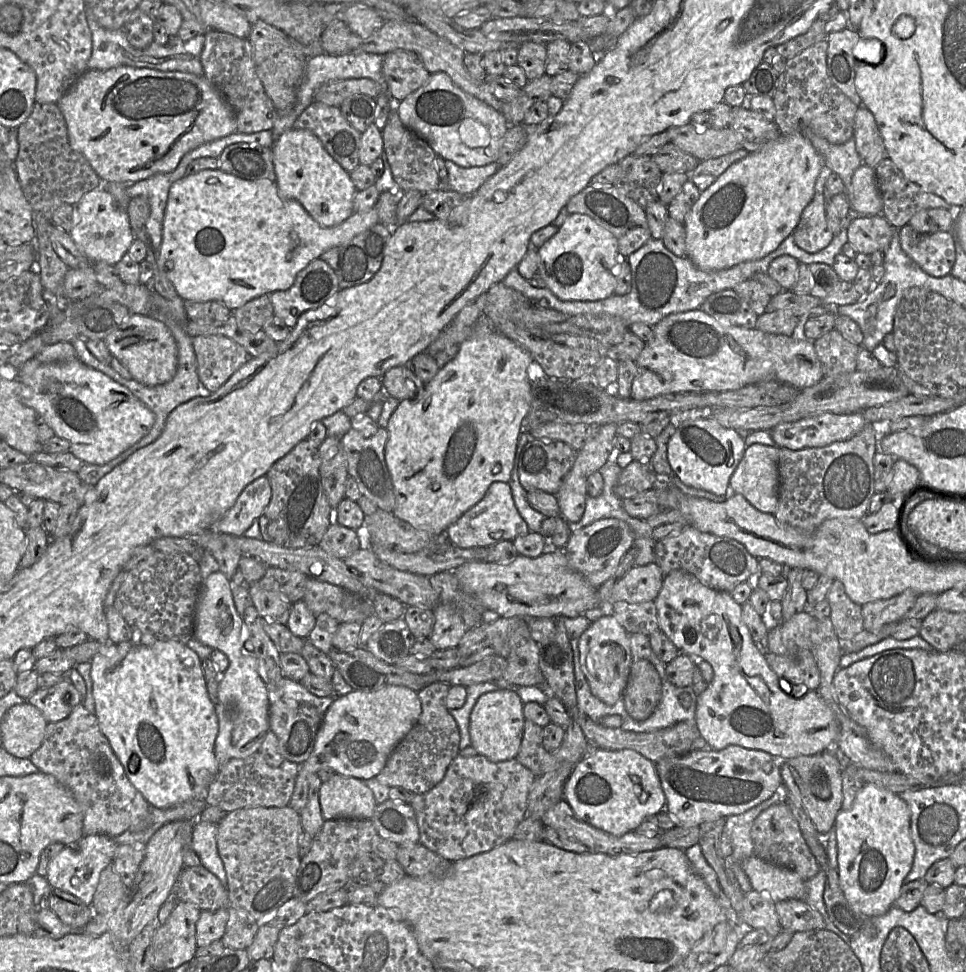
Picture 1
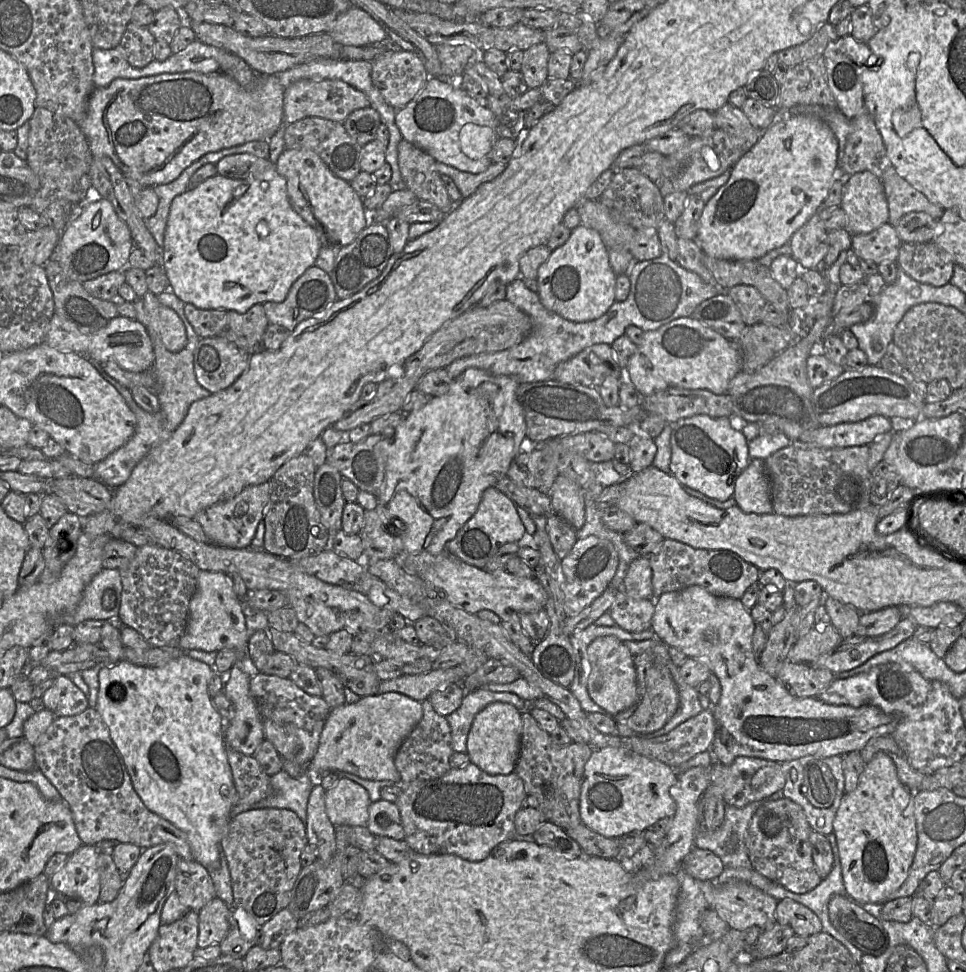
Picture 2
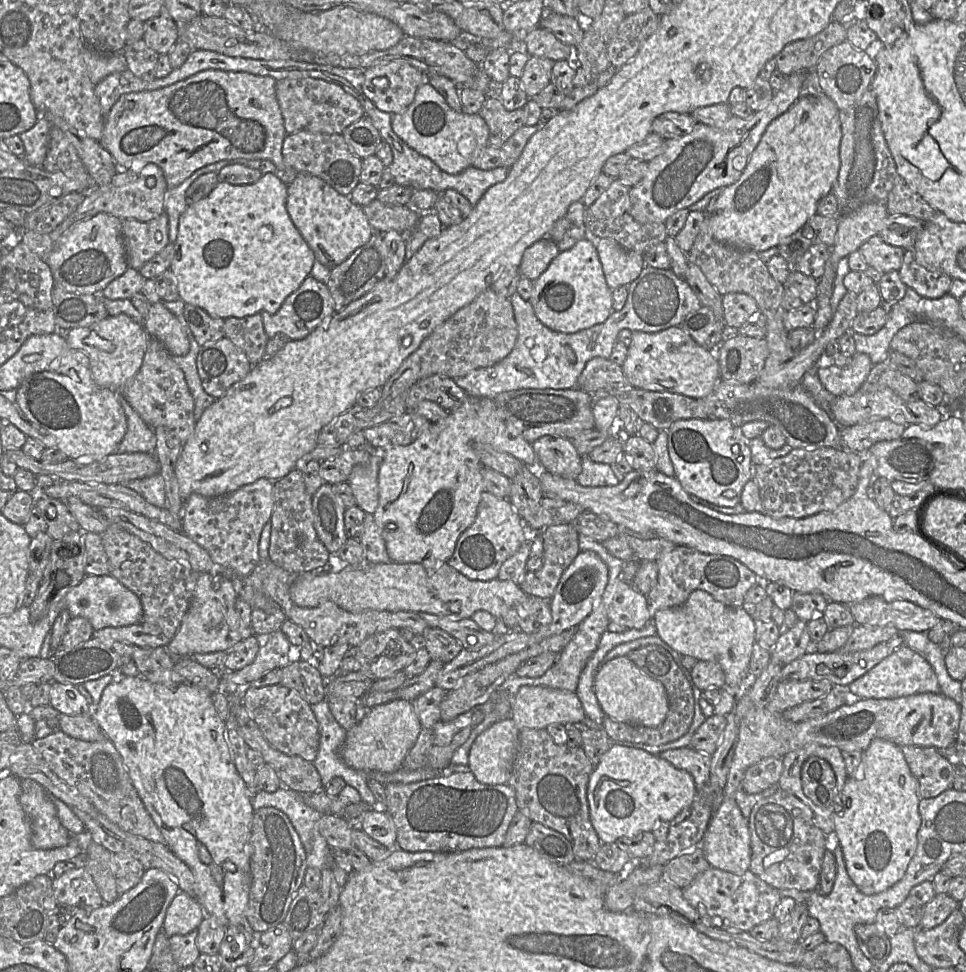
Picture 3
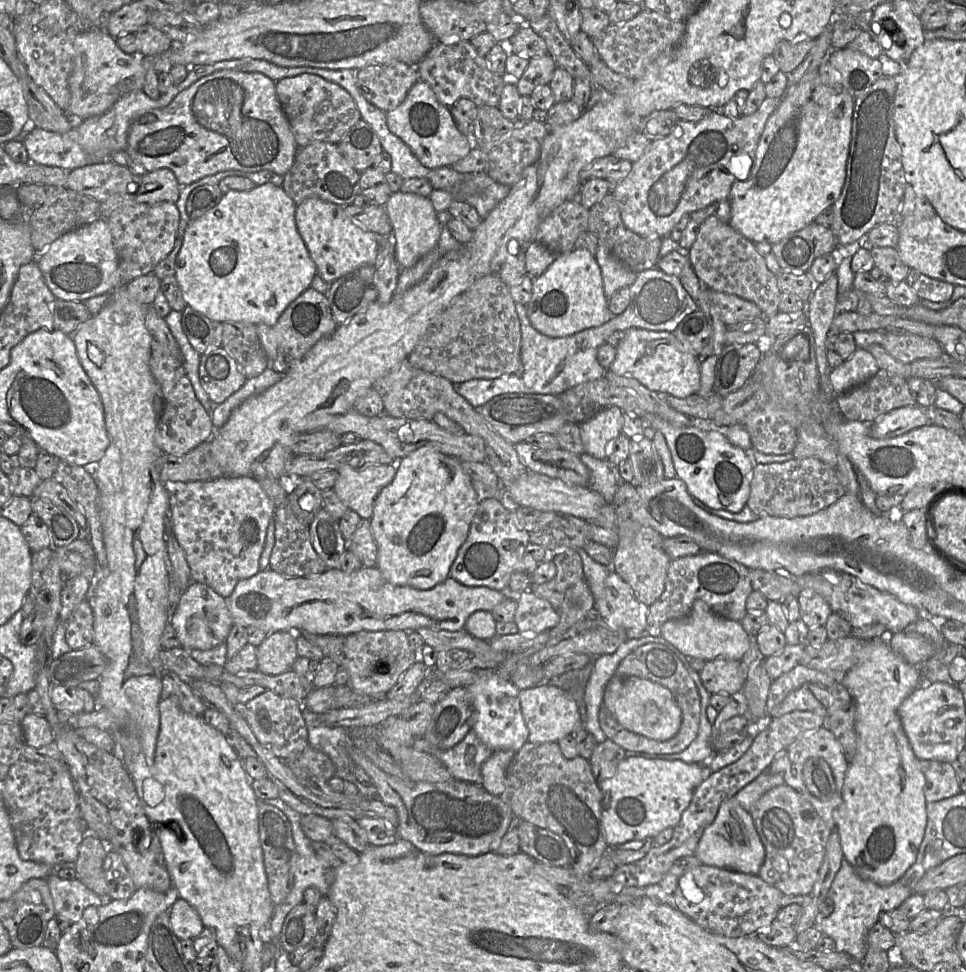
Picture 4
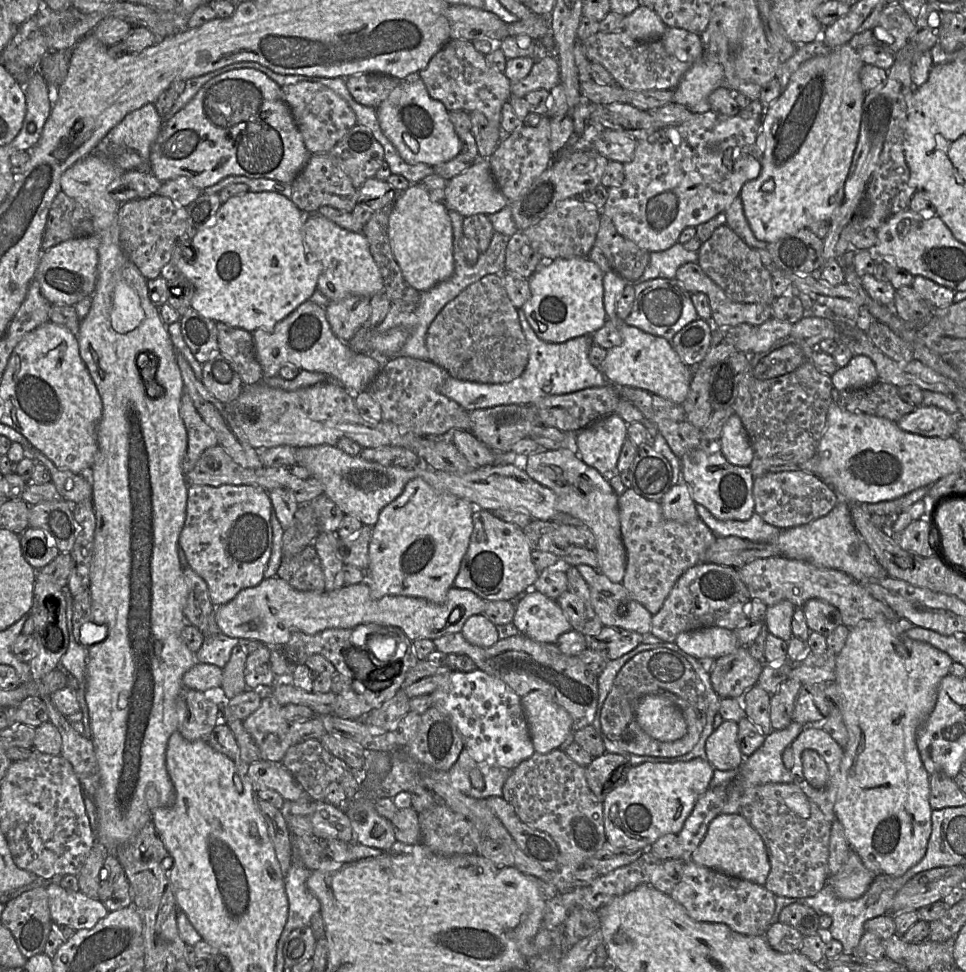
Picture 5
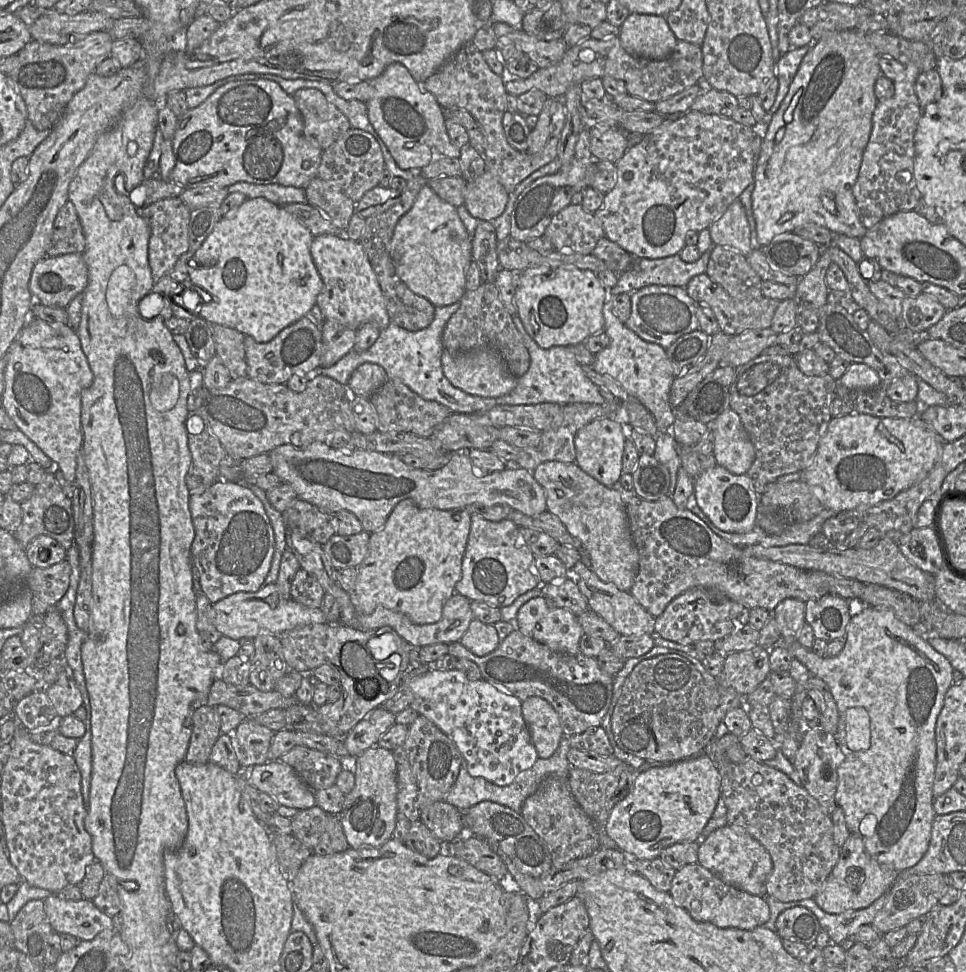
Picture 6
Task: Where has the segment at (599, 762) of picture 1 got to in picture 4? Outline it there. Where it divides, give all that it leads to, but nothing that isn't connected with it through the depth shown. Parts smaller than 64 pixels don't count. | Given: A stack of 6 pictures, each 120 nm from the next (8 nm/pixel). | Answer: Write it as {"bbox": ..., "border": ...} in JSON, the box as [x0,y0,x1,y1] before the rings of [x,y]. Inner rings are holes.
{"bbox":[599,756,711,845],"border":[[[626,756],[613,777],[599,782],[607,844],[622,845],[647,837],[654,838],[664,829],[675,827],[696,788],[711,774],[710,768],[702,768],[699,763]]]}

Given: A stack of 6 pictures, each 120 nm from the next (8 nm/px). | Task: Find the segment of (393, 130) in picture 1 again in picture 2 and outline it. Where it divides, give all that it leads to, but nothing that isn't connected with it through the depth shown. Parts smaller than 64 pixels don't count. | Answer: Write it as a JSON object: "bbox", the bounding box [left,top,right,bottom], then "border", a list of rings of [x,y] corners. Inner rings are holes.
{"bbox":[397,139,452,214],"border":[[[405,139],[398,143],[397,152],[405,189],[412,191],[418,200],[427,201],[448,214],[452,201],[435,168],[436,160]]]}

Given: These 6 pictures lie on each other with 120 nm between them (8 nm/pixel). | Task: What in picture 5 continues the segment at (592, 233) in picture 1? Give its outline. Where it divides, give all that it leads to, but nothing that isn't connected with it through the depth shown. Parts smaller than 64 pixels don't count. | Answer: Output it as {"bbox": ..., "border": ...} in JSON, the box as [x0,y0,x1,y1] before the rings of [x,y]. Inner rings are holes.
{"bbox":[522,257,608,343],"border":[[[587,257],[542,259],[542,265],[529,278],[530,298],[522,306],[525,316],[536,335],[550,343],[562,343],[582,335],[593,335],[608,320],[604,308],[604,273]]]}

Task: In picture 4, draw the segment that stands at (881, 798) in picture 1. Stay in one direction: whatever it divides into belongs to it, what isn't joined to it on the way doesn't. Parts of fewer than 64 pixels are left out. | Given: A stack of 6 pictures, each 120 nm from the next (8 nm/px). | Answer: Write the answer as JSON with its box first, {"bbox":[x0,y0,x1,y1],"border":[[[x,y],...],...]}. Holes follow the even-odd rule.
{"bbox":[833,641,927,885],"border":[[[871,641],[866,644],[861,657],[841,682],[856,703],[857,750],[845,777],[843,802],[833,811],[835,828],[840,837],[844,858],[862,879],[879,885],[889,885],[897,881],[915,863],[927,825],[925,776],[903,730],[898,712],[901,703],[920,687],[922,681],[921,666],[912,665],[902,659],[887,641]]]}

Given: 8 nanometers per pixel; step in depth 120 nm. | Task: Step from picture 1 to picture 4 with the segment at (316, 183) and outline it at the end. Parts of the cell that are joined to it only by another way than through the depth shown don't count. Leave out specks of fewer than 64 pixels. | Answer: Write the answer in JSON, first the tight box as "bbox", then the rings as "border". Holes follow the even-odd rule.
{"bbox":[296,198,385,284],"border":[[[308,198],[296,207],[297,230],[316,264],[317,274],[328,284],[362,265],[375,265],[380,250],[380,240],[384,240],[385,237],[353,223],[345,214],[344,207],[318,198]]]}

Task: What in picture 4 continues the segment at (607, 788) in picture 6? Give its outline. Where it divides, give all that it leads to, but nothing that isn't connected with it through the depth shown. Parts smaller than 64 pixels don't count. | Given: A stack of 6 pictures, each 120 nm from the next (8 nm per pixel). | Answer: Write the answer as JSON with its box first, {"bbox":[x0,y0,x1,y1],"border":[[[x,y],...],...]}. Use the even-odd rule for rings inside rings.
{"bbox":[589,738,626,784],"border":[[[607,738],[595,747],[589,762],[598,784],[615,775],[618,765],[626,757],[626,750]]]}

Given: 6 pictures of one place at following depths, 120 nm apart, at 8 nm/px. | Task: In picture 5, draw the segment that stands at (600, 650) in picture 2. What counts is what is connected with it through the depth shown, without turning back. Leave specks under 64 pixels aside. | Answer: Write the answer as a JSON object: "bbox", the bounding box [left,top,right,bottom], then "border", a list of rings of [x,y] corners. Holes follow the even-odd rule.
{"bbox":[635,695,687,742],"border":[[[660,695],[643,696],[635,709],[639,726],[652,738],[672,742],[683,737],[687,724],[681,709]]]}

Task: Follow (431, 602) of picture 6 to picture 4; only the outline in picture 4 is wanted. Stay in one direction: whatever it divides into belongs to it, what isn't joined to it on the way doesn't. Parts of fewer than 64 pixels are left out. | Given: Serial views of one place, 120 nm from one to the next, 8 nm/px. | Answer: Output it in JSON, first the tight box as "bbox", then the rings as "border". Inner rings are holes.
{"bbox":[370,447,480,590],"border":[[[421,447],[395,460],[396,475],[377,495],[370,519],[378,550],[376,567],[391,584],[429,590],[449,577],[451,565],[469,534],[480,498],[469,476],[464,472],[461,461],[455,457],[429,447]]]}

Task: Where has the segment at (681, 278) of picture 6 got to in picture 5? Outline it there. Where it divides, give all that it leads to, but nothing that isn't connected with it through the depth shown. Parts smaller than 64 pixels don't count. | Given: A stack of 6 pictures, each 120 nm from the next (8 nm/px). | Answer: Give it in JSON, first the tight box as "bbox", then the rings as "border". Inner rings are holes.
{"bbox":[628,242,698,286],"border":[[[677,242],[669,249],[658,252],[650,252],[650,262],[645,269],[643,275],[635,280],[634,282],[628,283],[634,286],[634,284],[644,282],[647,280],[655,279],[655,278],[666,278],[666,279],[674,279],[677,269],[685,263],[698,261],[698,252],[697,251],[688,251],[684,248],[683,244]]]}

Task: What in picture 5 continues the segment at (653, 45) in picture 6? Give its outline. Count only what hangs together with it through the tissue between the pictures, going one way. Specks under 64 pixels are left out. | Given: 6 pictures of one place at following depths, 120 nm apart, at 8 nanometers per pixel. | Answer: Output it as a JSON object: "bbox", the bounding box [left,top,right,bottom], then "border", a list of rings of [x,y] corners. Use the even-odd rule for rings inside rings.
{"bbox":[624,5,666,41],"border":[[[640,5],[627,16],[624,30],[636,40],[651,41],[660,38],[666,28],[652,6]]]}

